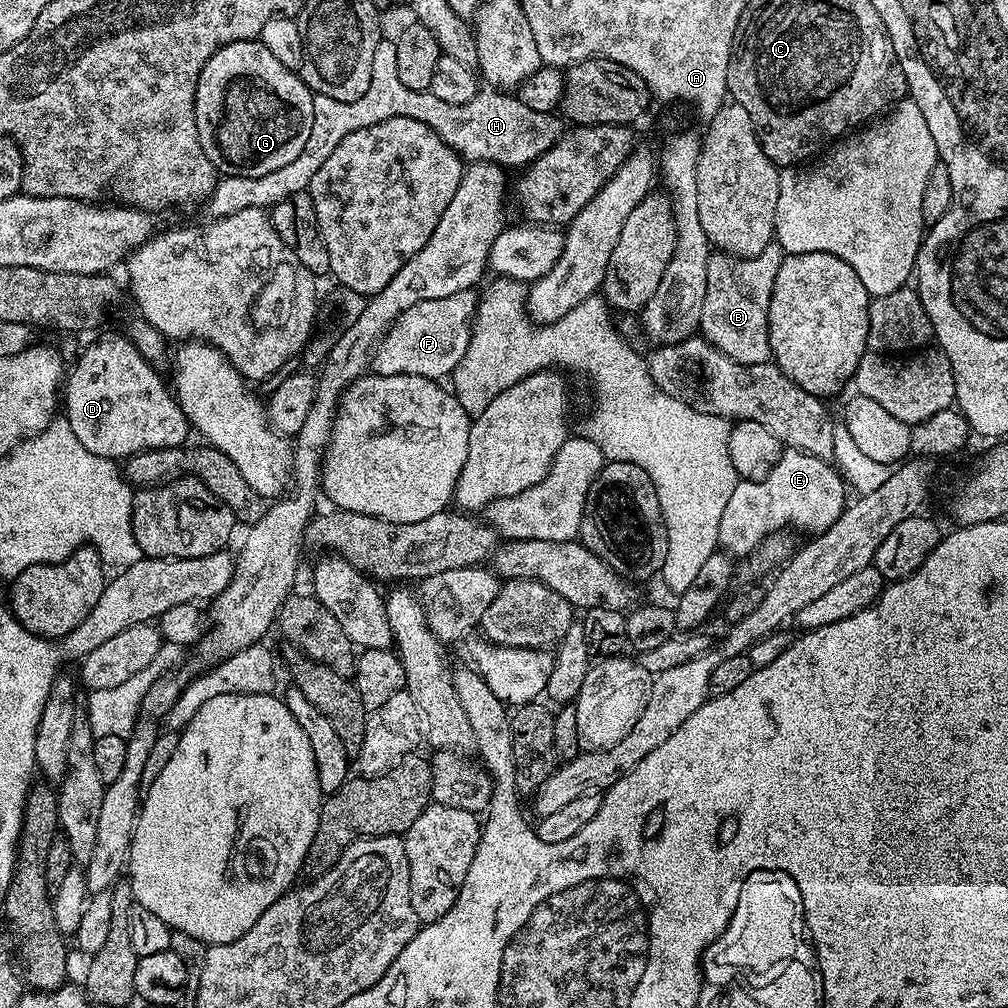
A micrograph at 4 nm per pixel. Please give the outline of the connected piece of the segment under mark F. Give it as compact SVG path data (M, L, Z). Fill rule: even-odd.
M469 290L410 306L377 343L374 349L375 371L382 376L414 374L437 382L451 377L468 349L477 303L477 293Z

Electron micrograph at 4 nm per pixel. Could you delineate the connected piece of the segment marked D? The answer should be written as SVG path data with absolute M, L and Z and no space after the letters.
M104 336L96 340L76 362L77 368L67 373L62 388L62 412L70 430L92 454L109 458L127 458L137 452L152 452L155 448L180 448L190 433L186 414L176 403L170 388L160 381L153 361L139 352L131 339L120 336Z

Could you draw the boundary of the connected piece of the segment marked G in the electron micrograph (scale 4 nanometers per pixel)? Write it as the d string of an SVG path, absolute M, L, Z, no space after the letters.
M259 39L230 42L219 48L206 62L206 66L196 80L196 125L202 134L213 132L216 135L216 148L220 151L221 158L232 167L229 169L234 170L235 175L251 176L253 178L265 176L274 170L282 170L282 166L294 162L294 158L298 158L298 154L302 154L306 138L310 137L314 92L308 89L296 76L299 75L293 69L282 66L282 62L278 62L278 58L274 58L274 54L270 54L270 50L266 50L266 46L261 44Z

